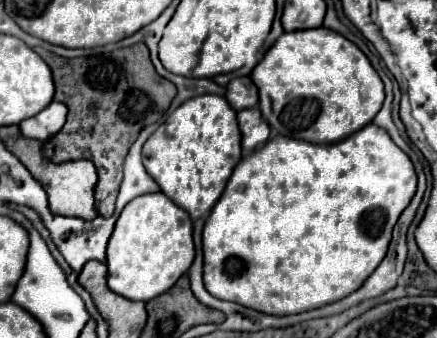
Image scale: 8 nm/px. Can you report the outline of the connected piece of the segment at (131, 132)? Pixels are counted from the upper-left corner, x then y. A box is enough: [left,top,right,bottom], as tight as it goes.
[35,47,177,217]

